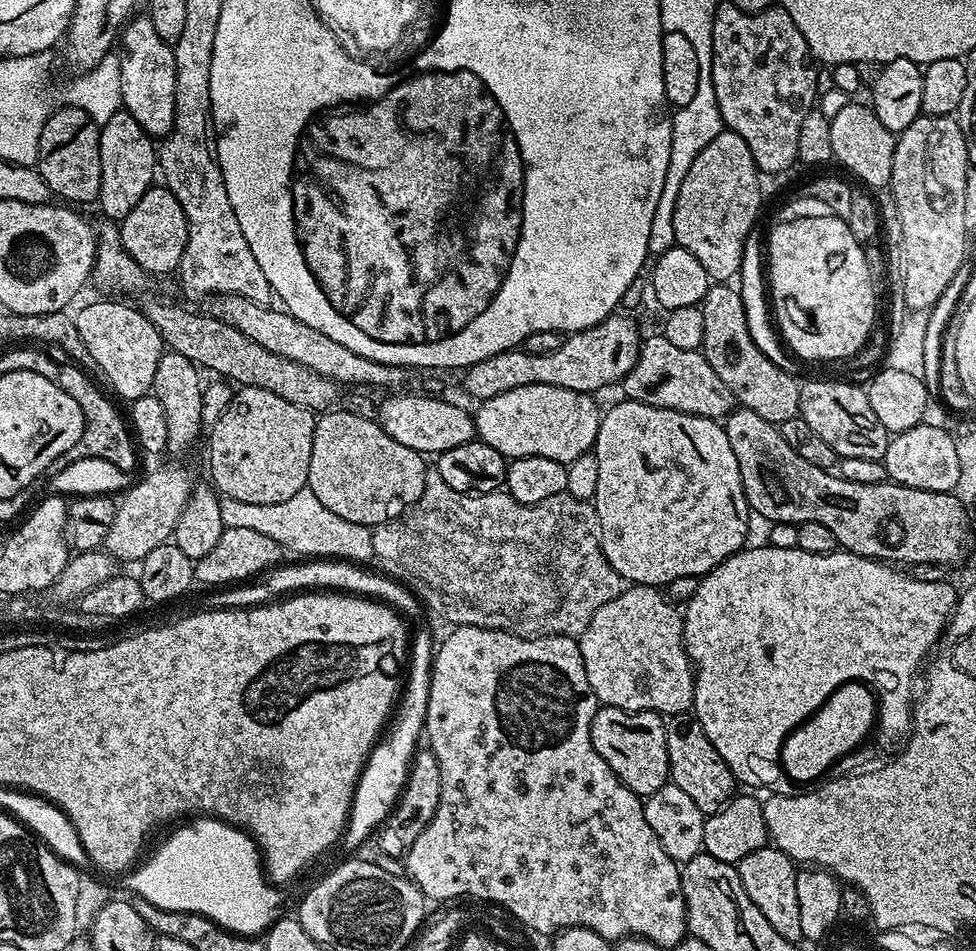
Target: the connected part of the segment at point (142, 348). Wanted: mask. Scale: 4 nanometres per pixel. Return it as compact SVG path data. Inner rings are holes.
M100 298L88 304L74 319L86 350L90 350L98 372L108 379L107 387L117 392L125 402L131 402L149 395L154 382L154 370L164 357L165 347L158 330L146 318L139 307L119 304L116 298Z

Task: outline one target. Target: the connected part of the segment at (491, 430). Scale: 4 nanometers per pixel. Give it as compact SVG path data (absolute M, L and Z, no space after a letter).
M520 386L483 401L480 409L475 409L476 436L486 446L494 446L509 461L541 456L554 458L554 462L566 466L574 458L593 451L602 408L592 400L595 399L589 393L559 386Z

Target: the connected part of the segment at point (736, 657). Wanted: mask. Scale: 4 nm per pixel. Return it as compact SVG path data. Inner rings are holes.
M763 546L764 548L745 547L743 550L736 552L718 566L714 566L705 576L699 577L699 584L693 596L686 601L686 607L683 609L684 618L684 649L687 650L689 658L692 659L692 666L696 674L696 685L694 686L694 698L692 699L691 711L694 713L696 720L702 726L702 730L706 734L706 738L710 738L710 742L714 742L714 750L718 750L718 754L722 754L722 758L726 762L726 766L732 771L733 776L741 785L749 784L752 788L761 788L767 790L770 785L776 784L776 780L780 780L780 771L776 769L776 744L780 744L780 736L784 736L784 728L792 728L792 724L796 724L796 720L800 720L800 716L804 716L804 712L808 712L808 708L812 708L812 704L820 704L820 696L828 696L828 692L832 692L832 688L836 688L836 684L840 684L840 680L848 680L848 676L868 676L868 680L876 680L876 684L884 684L896 688L896 684L904 684L904 680L917 679L916 671L921 671L920 663L929 659L932 647L936 644L936 639L945 635L945 629L957 605L958 592L952 589L944 580L919 580L916 576L907 576L907 571L901 570L899 567L893 566L891 563L882 560L871 560L865 556L859 556L853 552L845 552L837 550L830 554L806 554L806 550L801 548L791 548L790 550L782 550L781 548L773 548L771 546Z

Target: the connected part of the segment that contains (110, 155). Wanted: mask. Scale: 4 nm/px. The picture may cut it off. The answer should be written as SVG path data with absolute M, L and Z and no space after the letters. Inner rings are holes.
M126 111L115 112L105 124L100 125L100 157L102 158L102 186L98 208L105 212L107 219L119 222L138 206L138 198L153 187L158 176L158 148L153 137Z

